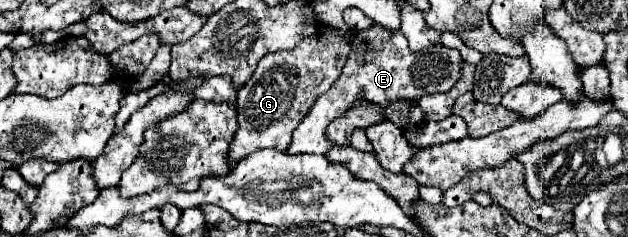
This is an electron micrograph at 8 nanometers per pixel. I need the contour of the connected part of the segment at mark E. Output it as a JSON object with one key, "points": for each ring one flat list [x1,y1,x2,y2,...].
{"points":[[373,23,369,29,357,31,357,39,351,43,349,59,343,67,341,77,331,85,331,89,317,97,309,113,301,119,299,127,293,131,293,141,287,153,321,153,325,155,331,147,327,141,327,125,335,119,343,109,347,109,357,99,367,99,379,103,381,107,397,105,399,101,415,101,423,95,447,93,461,77,463,59,457,49,449,49,443,45,427,47,423,51,411,51,407,47,407,39,401,31,393,31]]}

